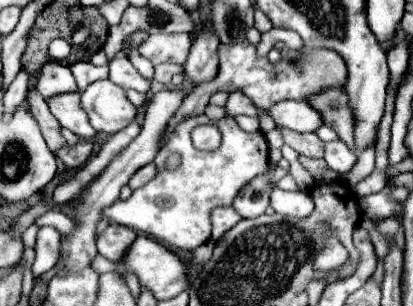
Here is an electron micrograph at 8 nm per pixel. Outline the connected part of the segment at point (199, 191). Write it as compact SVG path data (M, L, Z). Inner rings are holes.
M204 114L182 120L154 160L160 170L156 178L132 192L128 200L116 200L110 208L104 210L104 216L116 224L152 236L156 242L170 250L192 250L210 240L210 212L218 206L232 206L236 192L248 184L248 180L268 170L268 142L260 132L246 134L238 128L234 118L226 116L216 122L222 132L222 146L216 152L200 152L192 146L190 140L192 128L200 124L208 124L208 118ZM172 152L178 152L182 156L182 164L178 170L168 172L164 170L164 162Z

